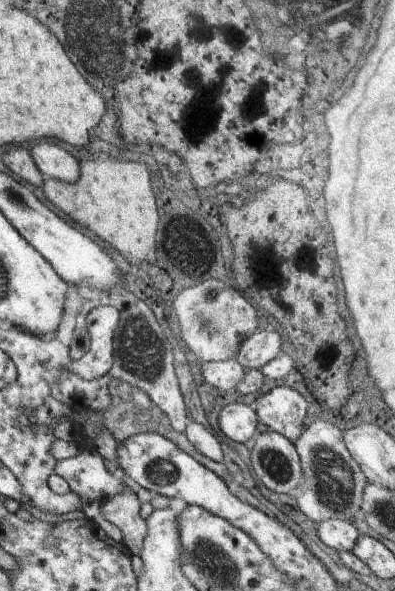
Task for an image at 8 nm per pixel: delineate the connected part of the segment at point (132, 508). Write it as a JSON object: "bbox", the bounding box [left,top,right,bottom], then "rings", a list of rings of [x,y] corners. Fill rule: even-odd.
{"bbox":[101,484,147,553],"rings":[[[129,484],[114,499],[101,505],[101,514],[106,521],[117,525],[122,531],[122,543],[134,553],[142,551],[142,542],[146,537],[147,523],[140,515],[141,503],[136,496],[136,487]]]}

